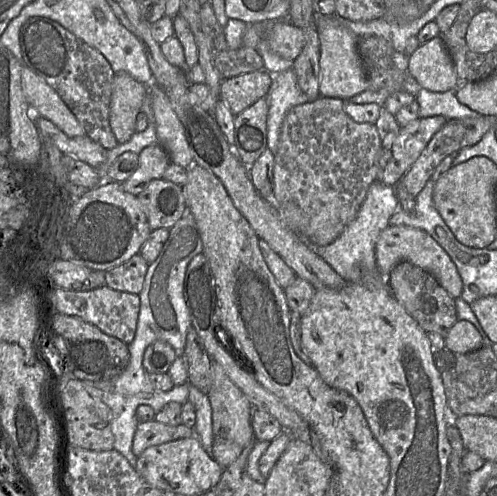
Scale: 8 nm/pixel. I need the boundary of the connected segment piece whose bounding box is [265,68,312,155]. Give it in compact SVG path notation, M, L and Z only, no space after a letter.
M293 68L273 75L276 76L272 79L265 99L268 103L267 149L275 155L286 114L294 106L310 102L312 99L299 88Z

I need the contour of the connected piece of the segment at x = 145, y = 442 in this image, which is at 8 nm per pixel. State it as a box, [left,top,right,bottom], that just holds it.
[133,419,194,457]

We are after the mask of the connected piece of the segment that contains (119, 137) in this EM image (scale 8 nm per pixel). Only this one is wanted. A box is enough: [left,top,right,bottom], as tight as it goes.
[109,72,148,144]

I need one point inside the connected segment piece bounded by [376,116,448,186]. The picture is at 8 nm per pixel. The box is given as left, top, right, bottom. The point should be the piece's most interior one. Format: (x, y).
(411, 139)

